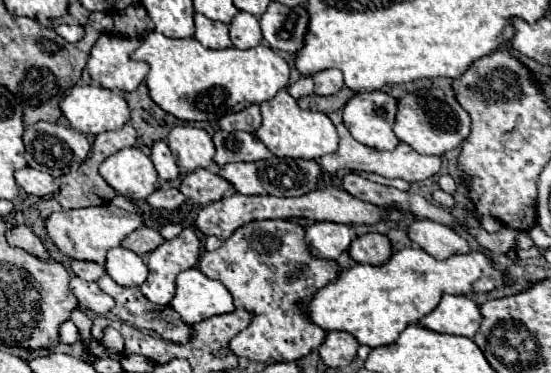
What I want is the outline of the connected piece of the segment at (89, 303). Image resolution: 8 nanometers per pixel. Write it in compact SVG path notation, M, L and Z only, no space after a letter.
M72 275L70 289L78 297L82 307L86 307L98 315L104 315L114 307L114 299L110 295L102 293L102 289L98 289L96 283L90 283L90 281L84 281L84 279Z

